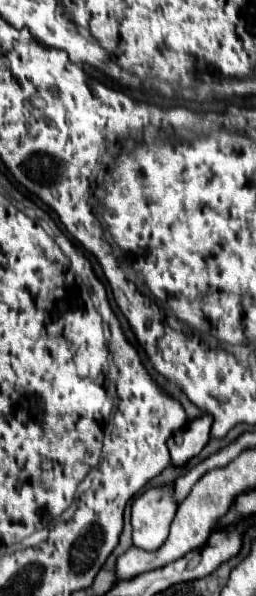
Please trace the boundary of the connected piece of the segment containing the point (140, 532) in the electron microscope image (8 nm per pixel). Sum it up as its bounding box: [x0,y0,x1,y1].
[133,483,177,551]

